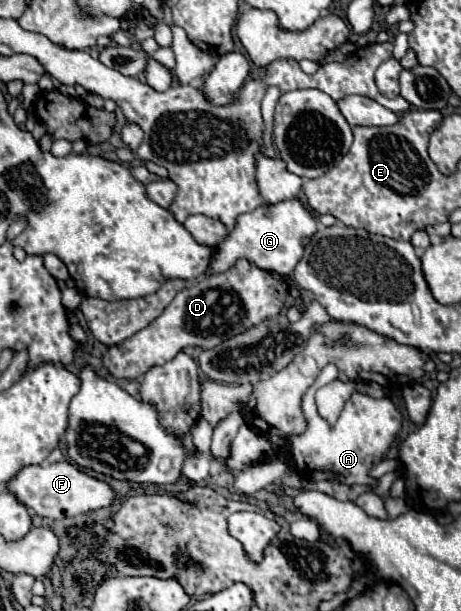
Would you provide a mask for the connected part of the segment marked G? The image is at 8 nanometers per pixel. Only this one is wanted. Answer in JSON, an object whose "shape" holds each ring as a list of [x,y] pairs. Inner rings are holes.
{"shape":[[[300,198],[282,200],[278,204],[262,204],[254,212],[242,214],[238,218],[234,230],[216,247],[213,252],[210,270],[214,274],[226,272],[234,266],[236,260],[246,258],[254,266],[270,272],[278,272],[290,276],[294,266],[300,262],[304,254],[304,246],[314,236],[318,220],[314,214],[300,202]]]}

